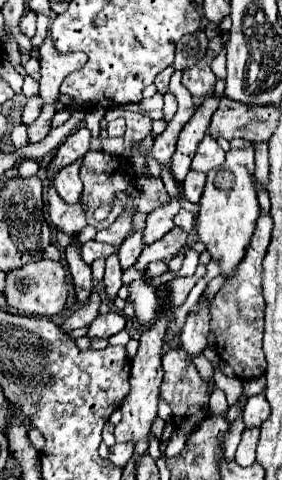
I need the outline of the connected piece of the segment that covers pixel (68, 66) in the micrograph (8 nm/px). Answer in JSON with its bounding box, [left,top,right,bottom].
[39,38,87,110]

